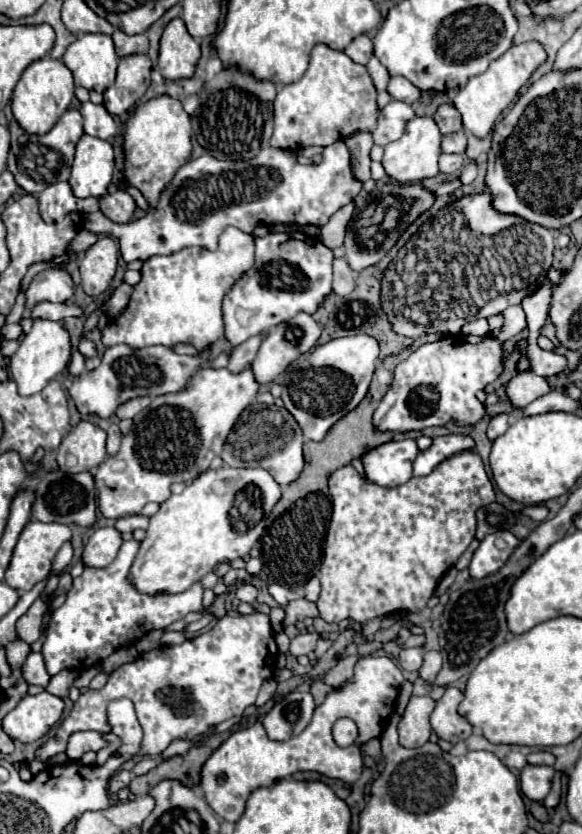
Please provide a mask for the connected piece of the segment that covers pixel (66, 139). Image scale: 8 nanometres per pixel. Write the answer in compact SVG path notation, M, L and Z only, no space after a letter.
M67 109L63 117L55 123L55 127L45 135L21 135L13 141L9 151L9 165L7 169L15 175L15 181L19 187L23 187L27 193L37 195L47 185L67 181L71 175L71 165L75 157L75 145L83 135L83 117L77 109Z

